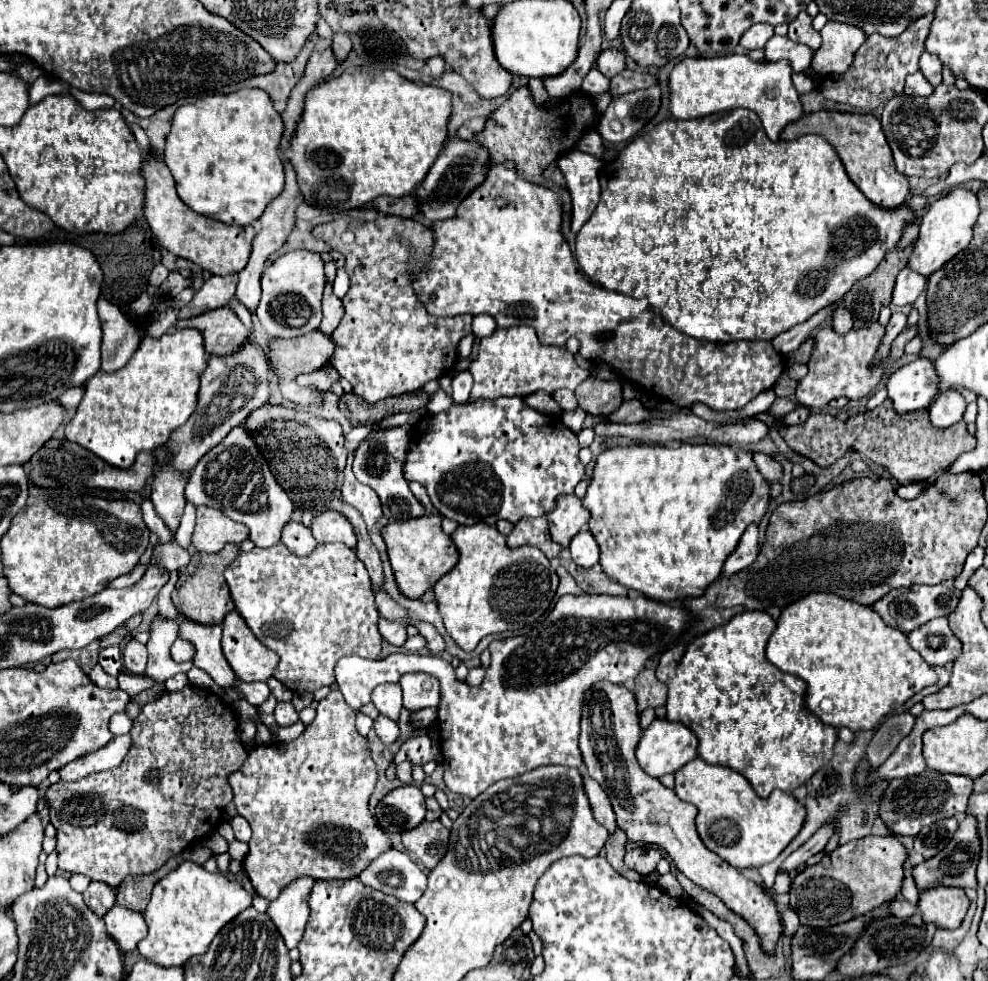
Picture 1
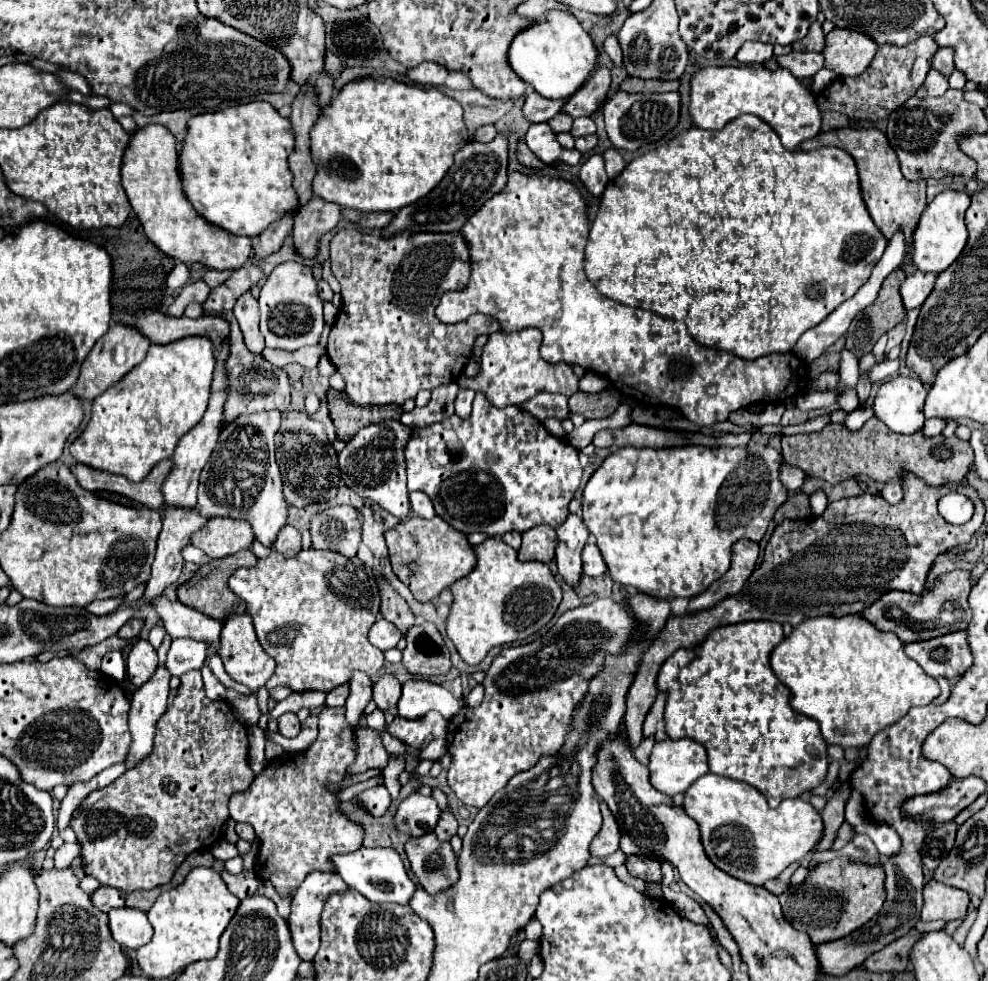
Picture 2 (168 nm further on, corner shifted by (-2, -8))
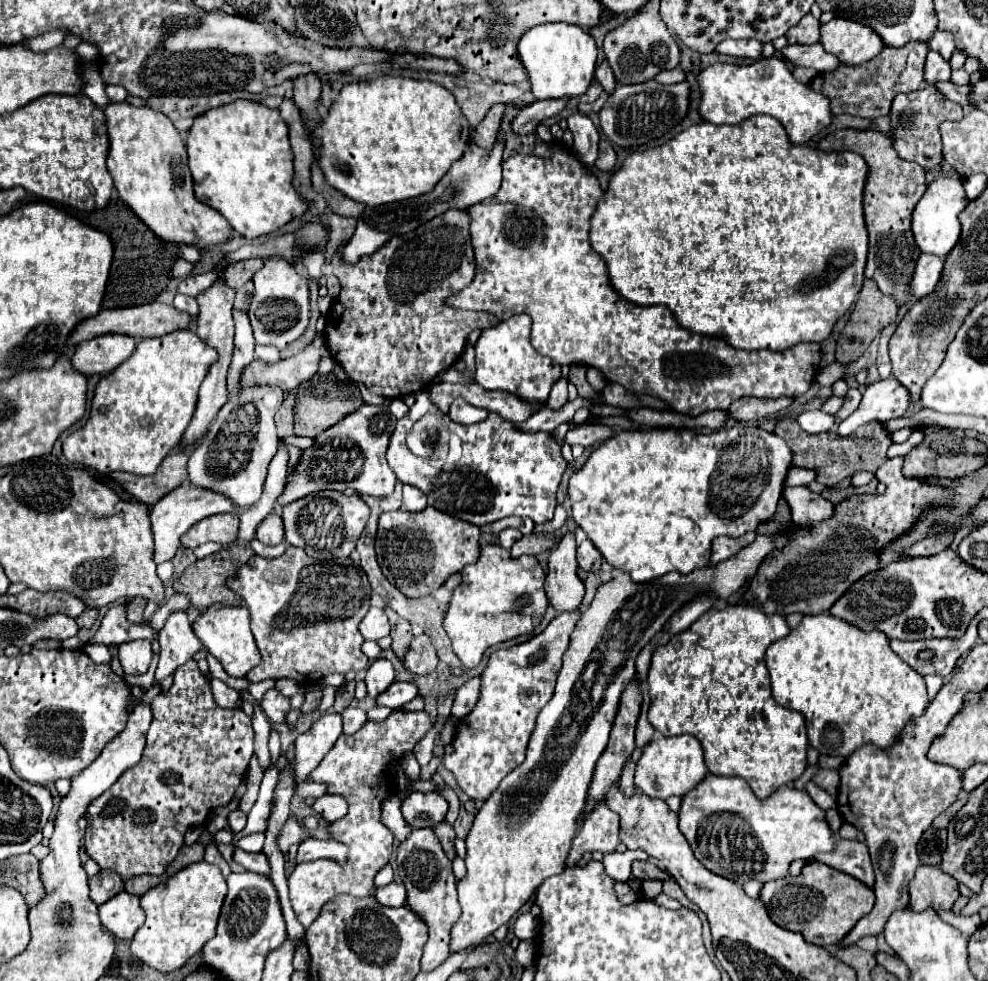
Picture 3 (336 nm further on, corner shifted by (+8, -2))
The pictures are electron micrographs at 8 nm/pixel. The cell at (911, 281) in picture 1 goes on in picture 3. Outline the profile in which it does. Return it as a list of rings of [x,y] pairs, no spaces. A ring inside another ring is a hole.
[[[921,255],[915,267],[915,275],[911,279],[911,291],[915,297],[925,297],[929,295],[939,279],[941,279],[941,271],[943,271],[945,259],[941,259],[939,255]]]

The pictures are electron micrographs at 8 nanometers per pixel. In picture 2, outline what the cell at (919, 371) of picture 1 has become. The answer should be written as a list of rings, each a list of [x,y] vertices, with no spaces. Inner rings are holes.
[[[915,375],[893,377],[885,381],[875,397],[875,417],[891,431],[911,435],[923,427],[923,403],[927,385]]]

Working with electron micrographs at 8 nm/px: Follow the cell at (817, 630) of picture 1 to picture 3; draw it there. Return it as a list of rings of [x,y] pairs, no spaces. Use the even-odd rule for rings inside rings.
[[[829,613],[803,617],[801,625],[793,629],[791,635],[773,643],[767,649],[767,669],[771,675],[773,699],[781,707],[799,711],[805,717],[809,745],[817,749],[819,755],[849,757],[865,743],[887,749],[897,741],[907,721],[923,715],[929,703],[925,679],[891,651],[889,639],[881,631],[865,633]]]

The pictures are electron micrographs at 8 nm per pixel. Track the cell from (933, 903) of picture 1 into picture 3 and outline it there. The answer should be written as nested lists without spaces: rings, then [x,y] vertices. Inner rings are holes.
[[[921,865],[915,877],[909,881],[909,905],[913,911],[925,911],[927,907],[951,911],[959,897],[957,881],[945,875],[941,867]]]

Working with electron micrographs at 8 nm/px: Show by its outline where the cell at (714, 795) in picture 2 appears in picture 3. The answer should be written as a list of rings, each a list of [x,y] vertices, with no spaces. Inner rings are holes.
[[[711,773],[683,797],[679,811],[679,829],[687,837],[695,857],[703,863],[703,867],[739,885],[743,885],[749,879],[755,879],[759,883],[781,879],[789,873],[789,865],[795,859],[809,861],[817,853],[829,853],[835,849],[833,831],[827,823],[825,811],[805,791],[783,785],[777,791],[773,791],[773,795],[769,795],[767,799],[757,799],[745,779],[715,777]]]

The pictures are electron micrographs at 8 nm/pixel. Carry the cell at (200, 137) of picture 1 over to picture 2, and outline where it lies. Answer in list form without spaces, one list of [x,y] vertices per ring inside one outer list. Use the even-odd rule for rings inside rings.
[[[267,101],[193,115],[179,151],[181,189],[193,209],[209,223],[233,235],[257,237],[285,211],[295,211],[299,205],[287,167],[293,145],[289,119],[281,117]]]

